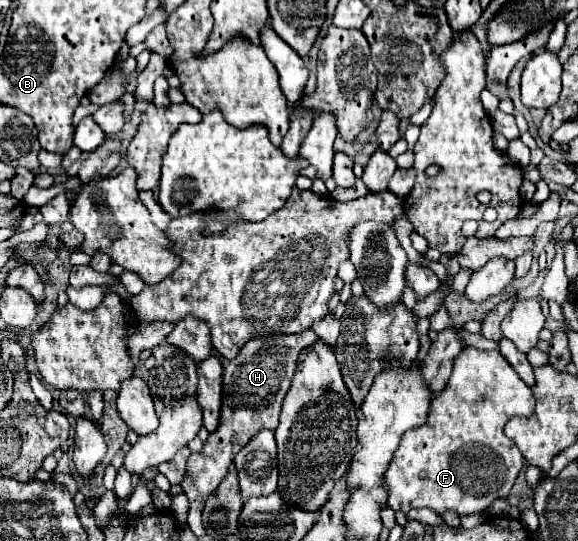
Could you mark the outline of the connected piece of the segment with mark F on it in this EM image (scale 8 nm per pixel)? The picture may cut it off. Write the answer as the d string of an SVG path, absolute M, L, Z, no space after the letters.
M463 348L453 360L453 374L447 382L447 388L431 400L425 426L421 426L421 430L407 432L395 450L393 466L389 466L389 474L385 474L385 482L389 482L389 508L403 514L413 508L431 508L437 514L445 510L471 514L485 512L497 498L507 498L525 460L515 442L503 434L503 428L513 416L529 416L533 406L535 398L531 388L519 378L499 350L481 352L477 348Z

